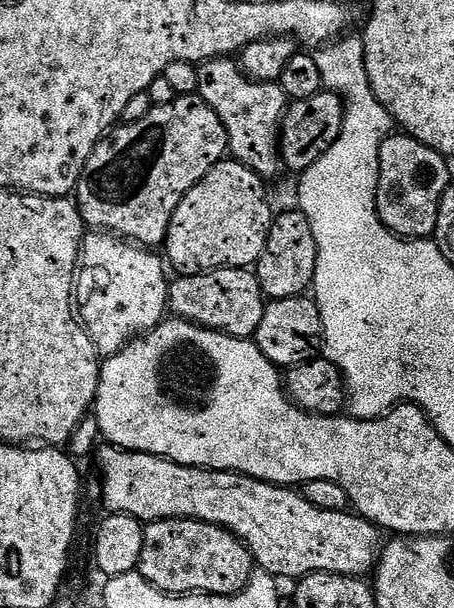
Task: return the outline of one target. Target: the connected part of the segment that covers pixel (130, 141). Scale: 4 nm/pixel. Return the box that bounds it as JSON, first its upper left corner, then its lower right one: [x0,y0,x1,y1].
[75,95,229,249]

